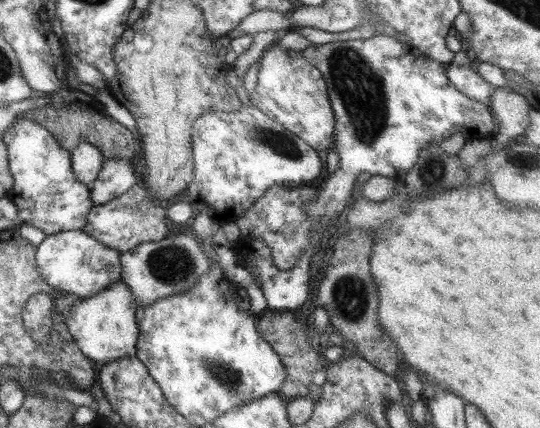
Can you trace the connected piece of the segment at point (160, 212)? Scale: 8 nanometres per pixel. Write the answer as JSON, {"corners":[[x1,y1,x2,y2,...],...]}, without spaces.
{"corners":[[143,184,133,185,126,193,104,204,92,206,88,212,84,231,90,237,102,242,104,245,126,253,140,243,152,243,166,237,170,231,166,204,156,204,151,201,151,195]]}

